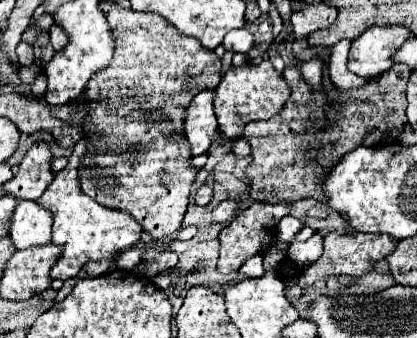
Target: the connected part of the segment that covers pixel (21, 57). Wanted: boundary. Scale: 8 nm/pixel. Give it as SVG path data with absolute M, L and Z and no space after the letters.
M21 42L17 46L17 60L21 66L29 66L33 64L33 58L31 58L31 46L27 42Z

